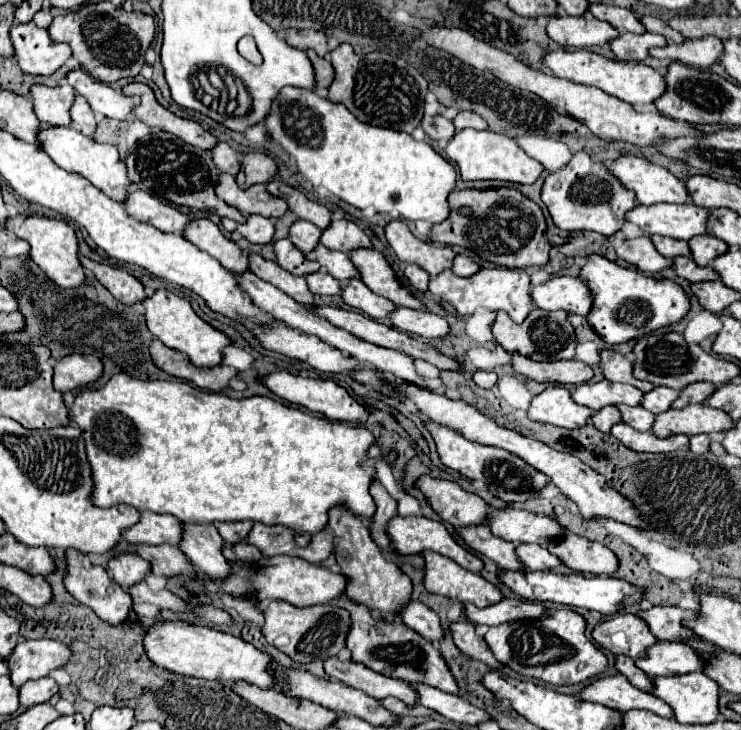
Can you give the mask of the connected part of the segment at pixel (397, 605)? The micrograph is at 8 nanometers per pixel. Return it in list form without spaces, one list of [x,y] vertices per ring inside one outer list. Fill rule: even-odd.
[[[331,507],[327,525],[333,529],[335,537],[339,539],[335,545],[335,557],[341,567],[341,575],[345,575],[349,583],[345,593],[353,601],[365,603],[371,611],[379,611],[383,617],[397,615],[401,607],[411,599],[413,587],[409,577],[395,563],[389,563],[379,551],[379,547],[373,543],[367,521],[359,519],[359,515],[351,515],[347,507]]]

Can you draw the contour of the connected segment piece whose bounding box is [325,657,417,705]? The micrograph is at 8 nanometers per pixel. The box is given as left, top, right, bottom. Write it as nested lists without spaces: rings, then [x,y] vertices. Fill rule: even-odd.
[[[331,657],[325,661],[325,673],[333,679],[343,681],[345,685],[351,685],[353,689],[365,691],[373,699],[383,699],[383,697],[397,697],[407,705],[415,705],[415,689],[411,689],[409,683],[397,681],[391,677],[385,677],[381,673],[375,673],[367,669],[365,665],[353,663],[353,661],[341,661],[337,657]]]

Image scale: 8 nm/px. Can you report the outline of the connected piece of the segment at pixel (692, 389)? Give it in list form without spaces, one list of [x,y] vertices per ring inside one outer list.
[[[693,383],[681,391],[681,397],[673,403],[673,409],[683,409],[693,403],[707,403],[713,391],[715,391],[713,383]]]

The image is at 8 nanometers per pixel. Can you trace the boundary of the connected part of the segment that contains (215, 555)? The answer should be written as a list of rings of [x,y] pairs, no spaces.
[[[183,523],[179,549],[211,579],[223,579],[231,573],[229,561],[221,553],[221,545],[223,539],[213,523]]]

